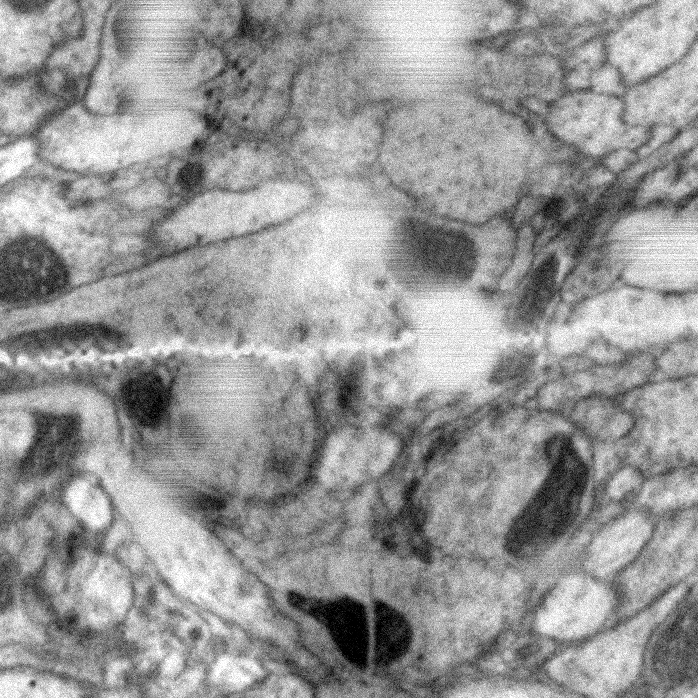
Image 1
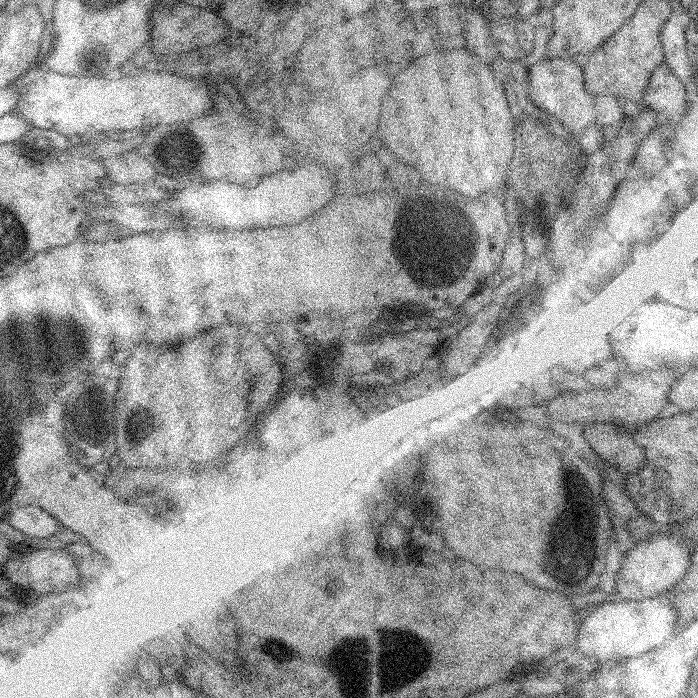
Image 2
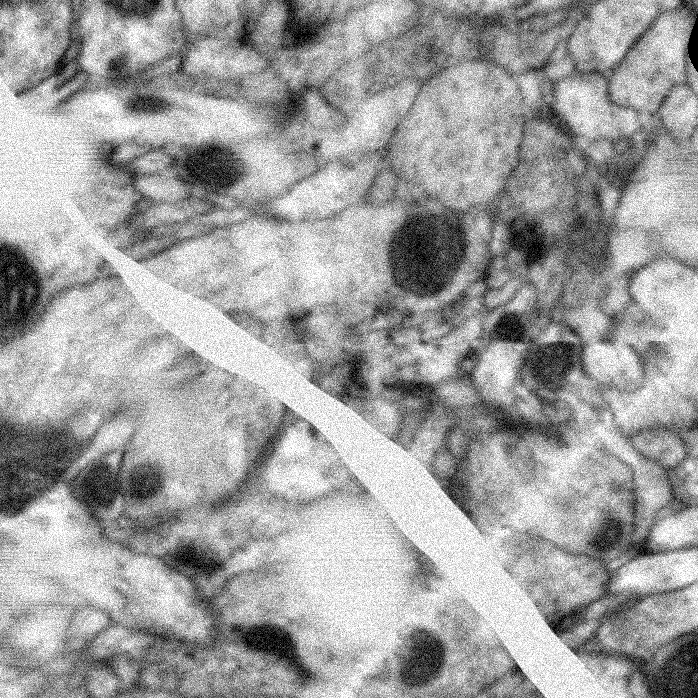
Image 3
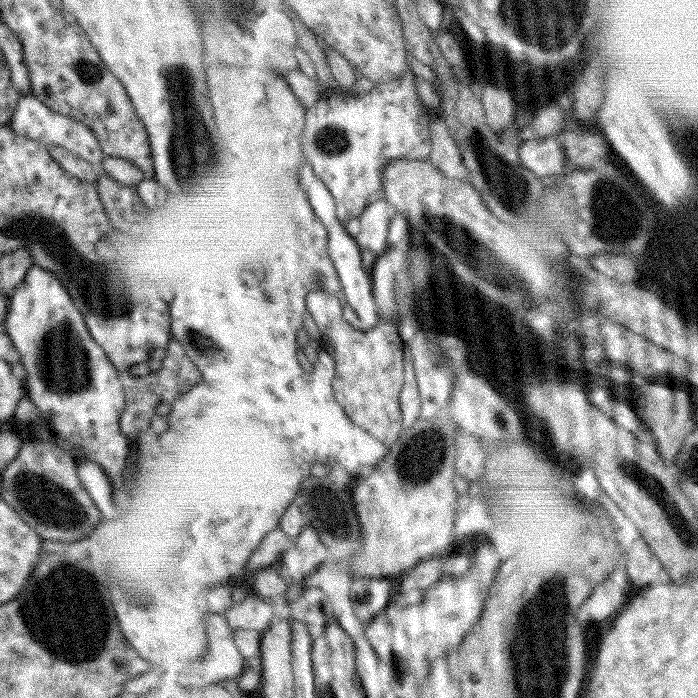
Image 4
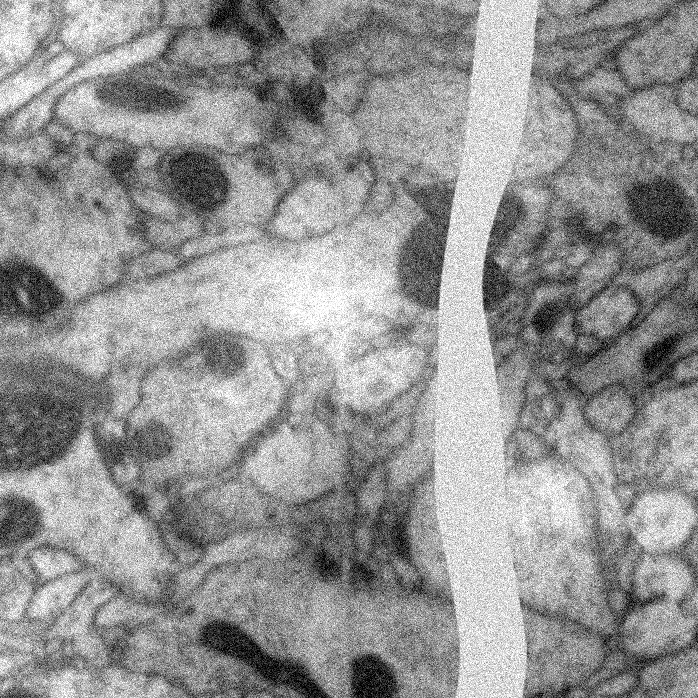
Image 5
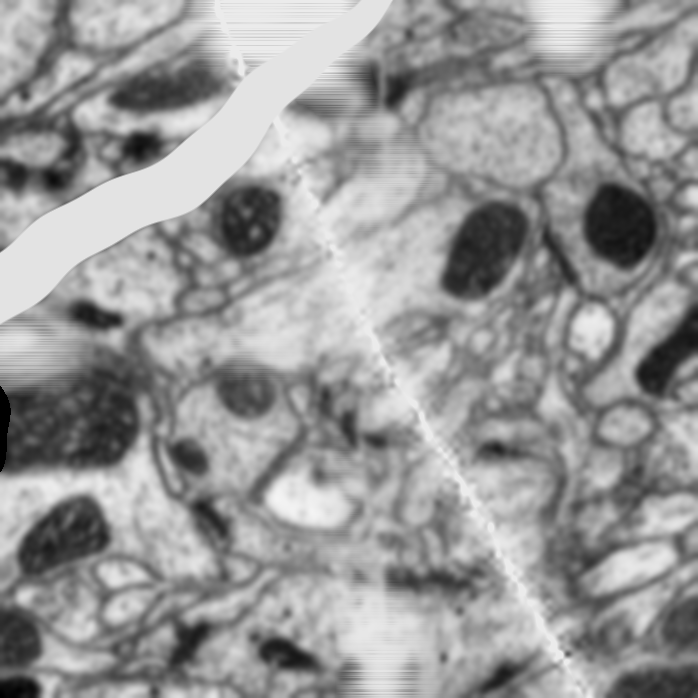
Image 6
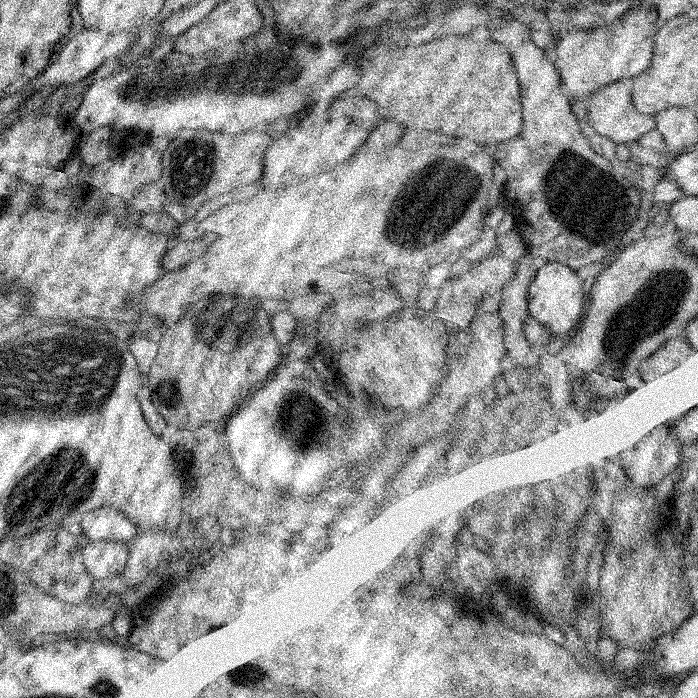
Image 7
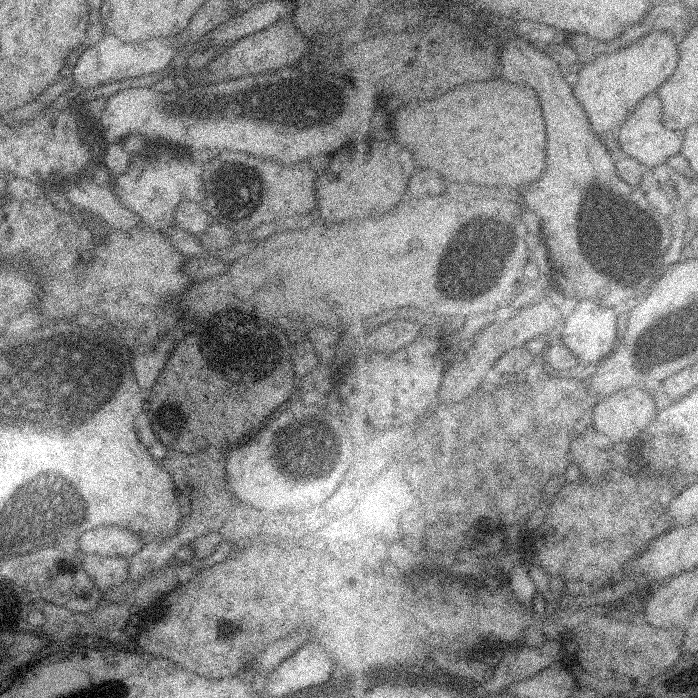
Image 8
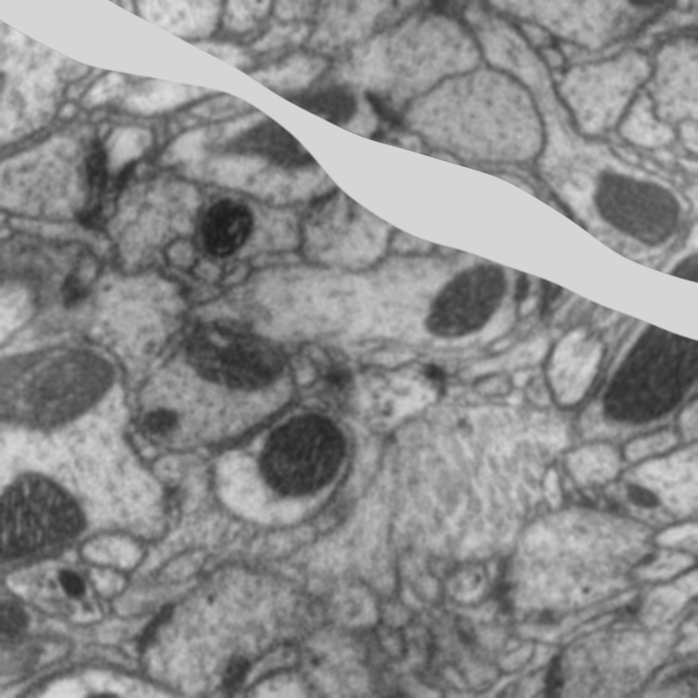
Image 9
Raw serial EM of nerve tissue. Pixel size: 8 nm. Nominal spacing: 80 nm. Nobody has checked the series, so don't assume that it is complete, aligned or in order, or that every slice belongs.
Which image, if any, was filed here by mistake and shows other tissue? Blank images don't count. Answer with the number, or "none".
4

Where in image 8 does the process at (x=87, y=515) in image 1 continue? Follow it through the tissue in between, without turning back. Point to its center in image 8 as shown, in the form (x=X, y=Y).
(x=104, y=541)

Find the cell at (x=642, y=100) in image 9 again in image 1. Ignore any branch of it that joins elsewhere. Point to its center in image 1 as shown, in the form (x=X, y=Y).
(x=588, y=119)

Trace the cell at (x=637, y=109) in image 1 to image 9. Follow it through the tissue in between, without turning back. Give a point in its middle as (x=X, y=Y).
(x=692, y=78)

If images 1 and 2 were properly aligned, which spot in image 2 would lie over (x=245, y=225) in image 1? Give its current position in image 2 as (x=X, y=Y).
(x=242, y=221)

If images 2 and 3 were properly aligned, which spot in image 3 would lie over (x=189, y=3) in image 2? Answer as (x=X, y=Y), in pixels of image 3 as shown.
(x=211, y=31)

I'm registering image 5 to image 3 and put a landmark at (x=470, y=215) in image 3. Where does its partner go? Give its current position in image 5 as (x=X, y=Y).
(x=518, y=191)

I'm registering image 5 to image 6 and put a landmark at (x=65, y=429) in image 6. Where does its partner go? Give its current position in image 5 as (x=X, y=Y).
(x=4, y=426)

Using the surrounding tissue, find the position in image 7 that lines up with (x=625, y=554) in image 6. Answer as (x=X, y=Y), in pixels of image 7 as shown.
(x=672, y=640)

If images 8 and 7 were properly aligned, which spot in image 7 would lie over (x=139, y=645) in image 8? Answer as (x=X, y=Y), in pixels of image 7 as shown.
(x=131, y=643)

